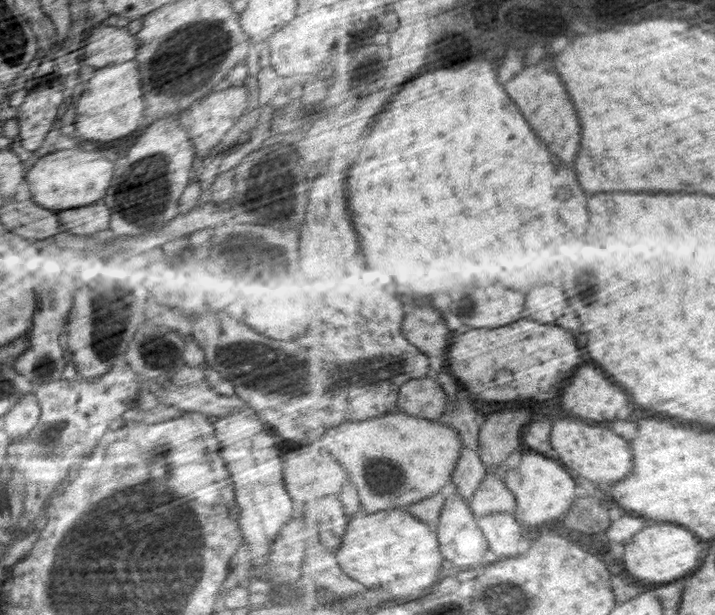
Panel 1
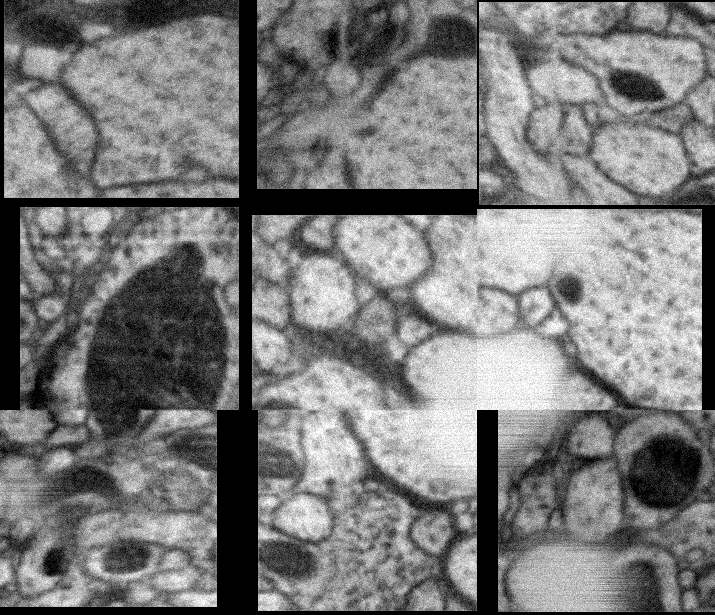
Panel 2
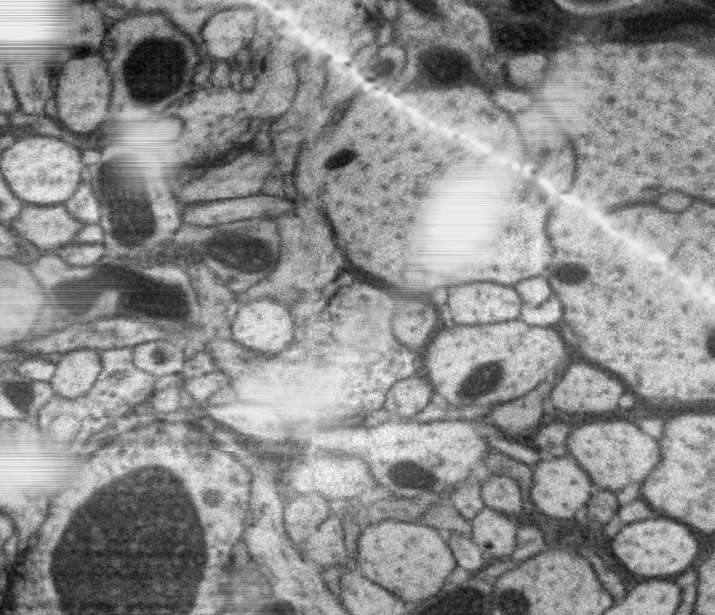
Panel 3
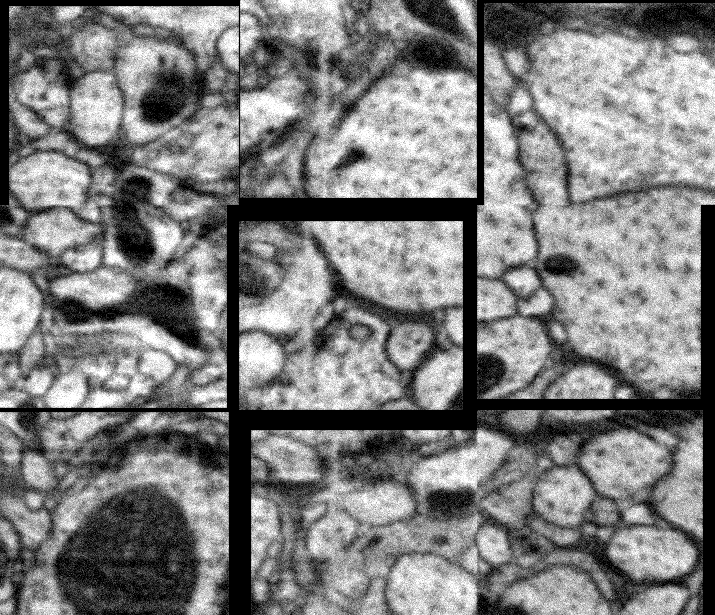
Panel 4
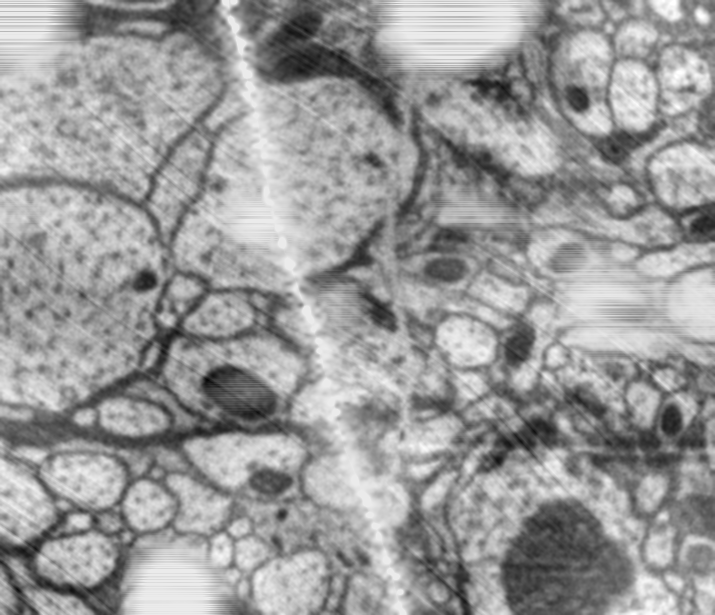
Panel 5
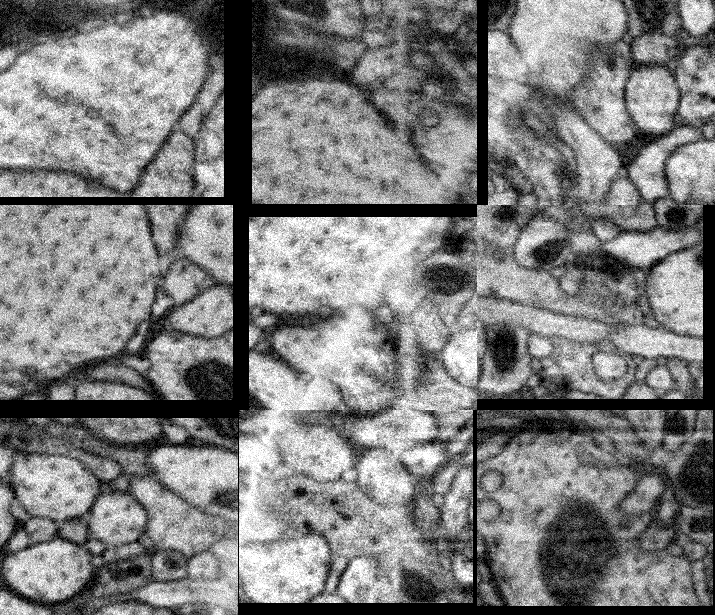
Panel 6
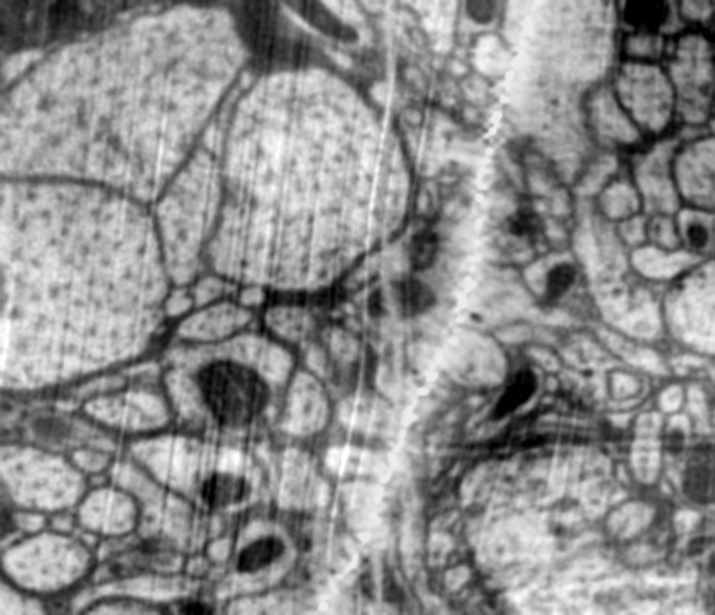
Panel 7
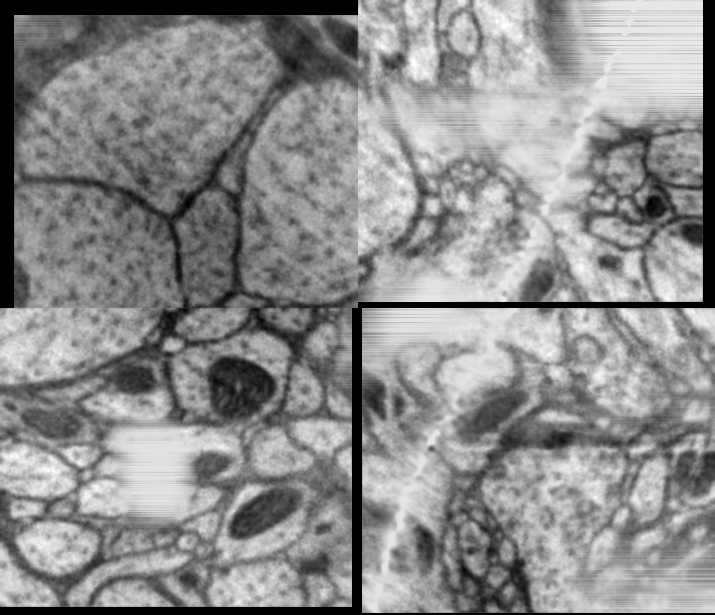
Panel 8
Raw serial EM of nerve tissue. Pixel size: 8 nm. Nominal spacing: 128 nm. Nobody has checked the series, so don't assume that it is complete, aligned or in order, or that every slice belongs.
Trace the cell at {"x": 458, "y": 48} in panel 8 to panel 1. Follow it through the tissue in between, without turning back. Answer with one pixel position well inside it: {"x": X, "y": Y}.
{"x": 268, "y": 9}

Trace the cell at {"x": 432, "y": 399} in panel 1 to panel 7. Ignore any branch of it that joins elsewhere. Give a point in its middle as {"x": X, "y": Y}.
{"x": 306, "y": 407}

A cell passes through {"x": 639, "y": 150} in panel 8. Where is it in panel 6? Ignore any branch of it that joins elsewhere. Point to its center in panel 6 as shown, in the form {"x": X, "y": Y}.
{"x": 649, "y": 171}

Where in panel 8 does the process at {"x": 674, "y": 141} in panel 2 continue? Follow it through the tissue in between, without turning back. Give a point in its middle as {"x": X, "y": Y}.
{"x": 263, "y": 599}

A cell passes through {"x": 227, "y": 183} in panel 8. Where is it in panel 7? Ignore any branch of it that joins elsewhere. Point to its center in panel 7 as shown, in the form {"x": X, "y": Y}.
{"x": 213, "y": 138}

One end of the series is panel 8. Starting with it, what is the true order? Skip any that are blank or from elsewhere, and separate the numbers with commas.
8, 7, 6, 5, 4, 3, 2, 1

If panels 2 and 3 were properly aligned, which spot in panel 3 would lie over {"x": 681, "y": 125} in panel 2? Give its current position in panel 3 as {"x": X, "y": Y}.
{"x": 439, "y": 514}

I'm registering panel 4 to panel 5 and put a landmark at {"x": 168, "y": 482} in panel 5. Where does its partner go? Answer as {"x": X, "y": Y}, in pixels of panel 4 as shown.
{"x": 547, "y": 474}

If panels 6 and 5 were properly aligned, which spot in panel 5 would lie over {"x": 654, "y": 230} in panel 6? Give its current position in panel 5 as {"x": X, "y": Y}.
{"x": 671, "y": 248}

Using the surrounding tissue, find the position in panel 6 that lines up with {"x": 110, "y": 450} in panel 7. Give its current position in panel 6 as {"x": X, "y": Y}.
{"x": 109, "y": 458}

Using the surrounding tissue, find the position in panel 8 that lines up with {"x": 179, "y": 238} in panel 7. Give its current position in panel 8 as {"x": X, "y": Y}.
{"x": 192, "y": 255}

